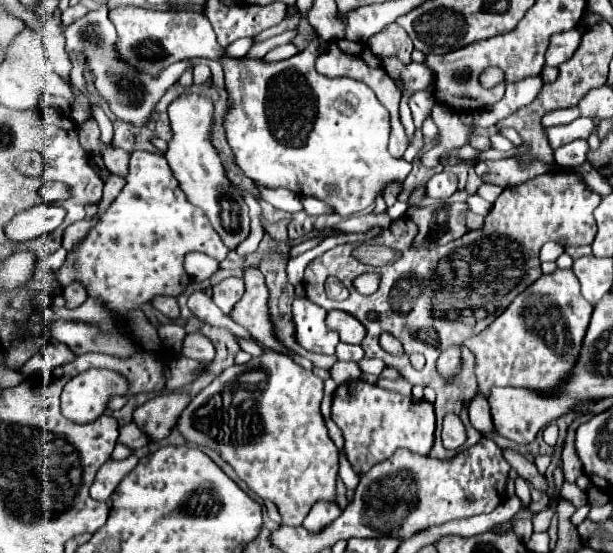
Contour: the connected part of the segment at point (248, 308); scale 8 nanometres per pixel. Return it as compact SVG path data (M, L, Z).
M247 268L245 270L245 294L239 300L239 306L235 306L229 314L229 318L233 322L237 322L239 326L243 326L253 340L257 340L259 344L277 350L277 352L287 352L293 354L287 346L283 346L277 338L275 338L275 328L271 322L271 314L269 314L269 306L267 306L267 284L265 278L261 274L259 268Z

